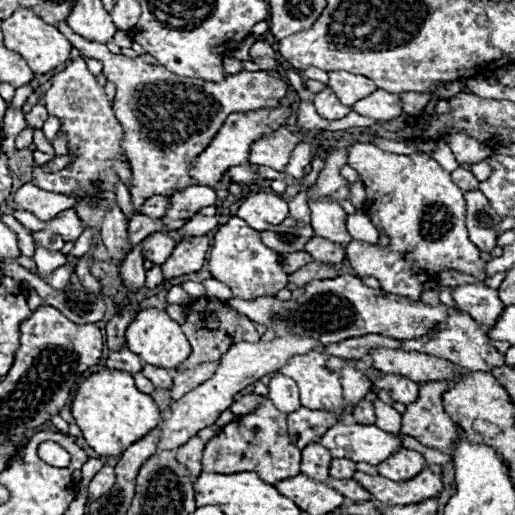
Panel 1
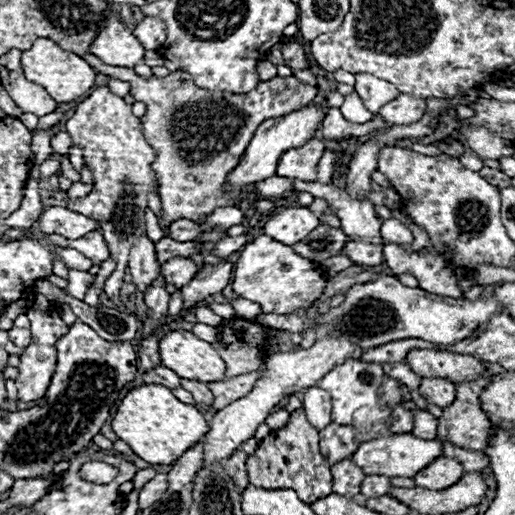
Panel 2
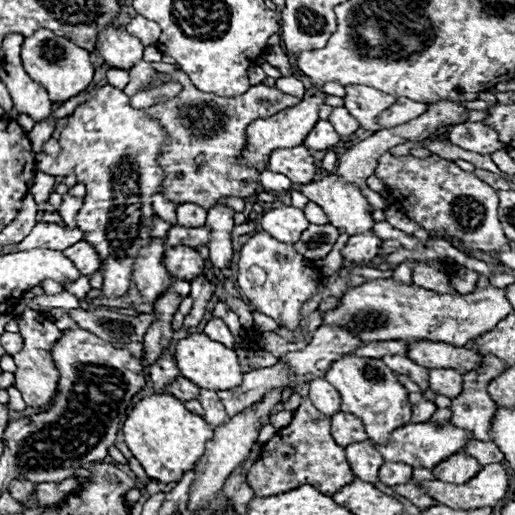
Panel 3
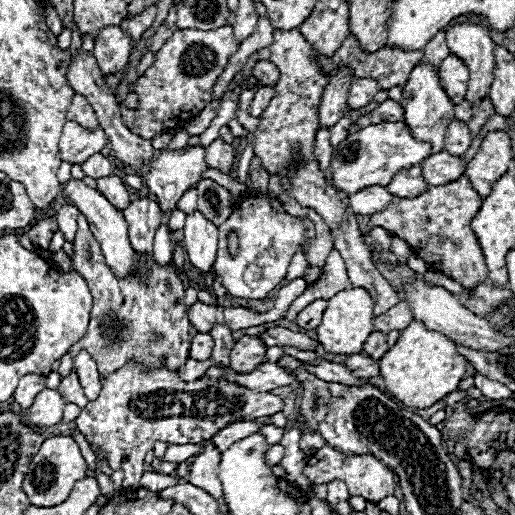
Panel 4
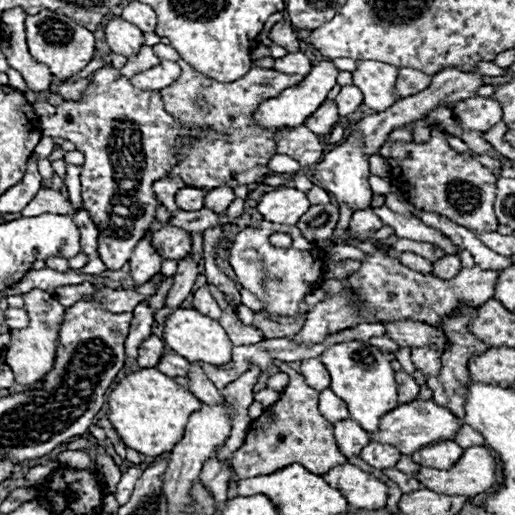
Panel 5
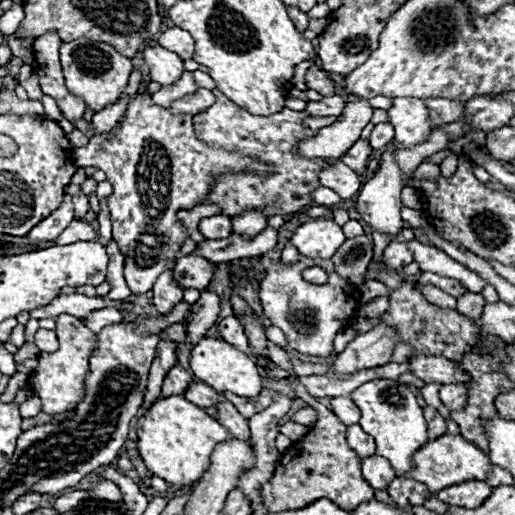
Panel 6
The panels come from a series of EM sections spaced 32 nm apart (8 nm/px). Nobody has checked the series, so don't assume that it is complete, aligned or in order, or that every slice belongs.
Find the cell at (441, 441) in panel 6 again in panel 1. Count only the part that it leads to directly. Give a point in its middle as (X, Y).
(364, 444)

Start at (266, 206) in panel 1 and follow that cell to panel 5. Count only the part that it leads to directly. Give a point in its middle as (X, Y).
(285, 207)

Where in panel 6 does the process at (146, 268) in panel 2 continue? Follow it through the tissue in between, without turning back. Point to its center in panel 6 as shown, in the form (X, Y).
(167, 292)

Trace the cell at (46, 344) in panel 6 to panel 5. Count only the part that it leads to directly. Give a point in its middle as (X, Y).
(15, 318)

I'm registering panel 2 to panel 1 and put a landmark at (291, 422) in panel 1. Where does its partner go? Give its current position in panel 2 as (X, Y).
(321, 441)

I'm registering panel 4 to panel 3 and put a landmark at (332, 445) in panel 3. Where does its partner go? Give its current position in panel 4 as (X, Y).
(427, 198)

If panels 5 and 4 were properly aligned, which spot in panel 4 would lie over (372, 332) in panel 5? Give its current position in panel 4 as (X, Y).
(325, 143)

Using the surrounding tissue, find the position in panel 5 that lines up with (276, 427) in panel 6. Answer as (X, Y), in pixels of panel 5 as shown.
(248, 394)

